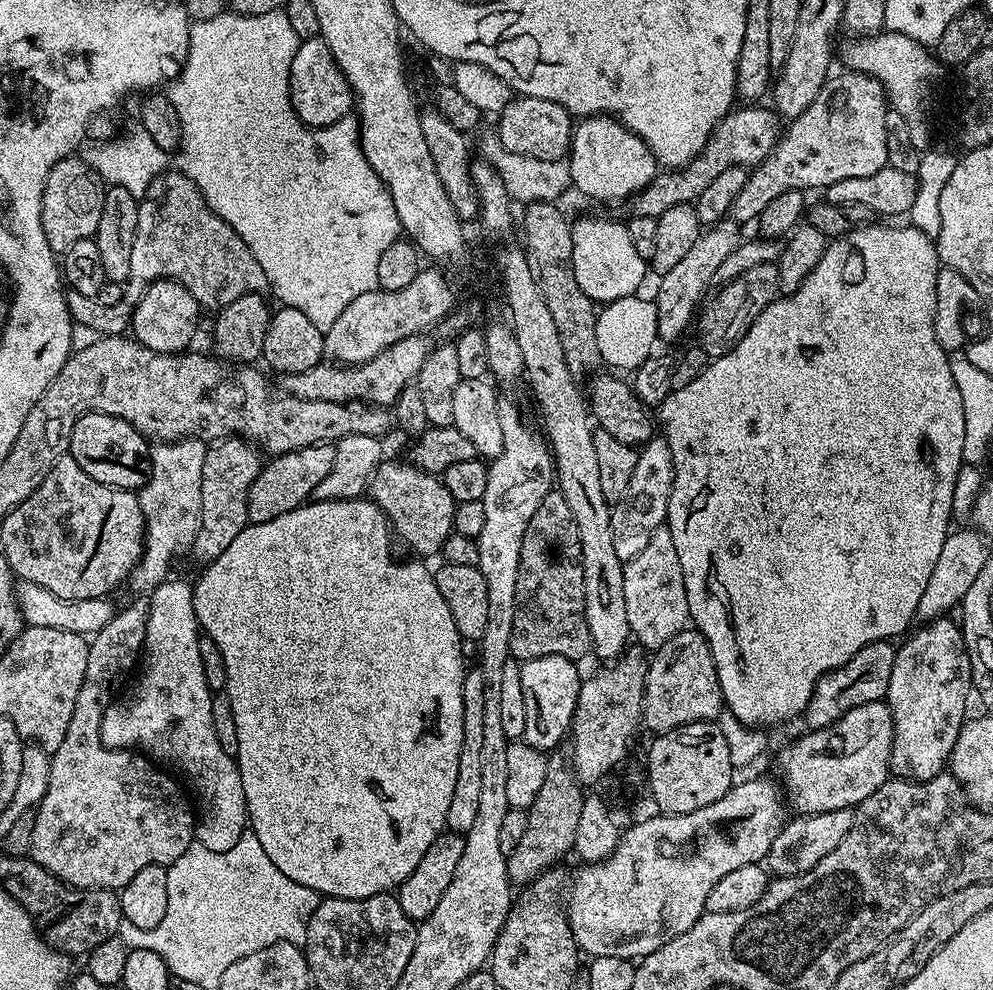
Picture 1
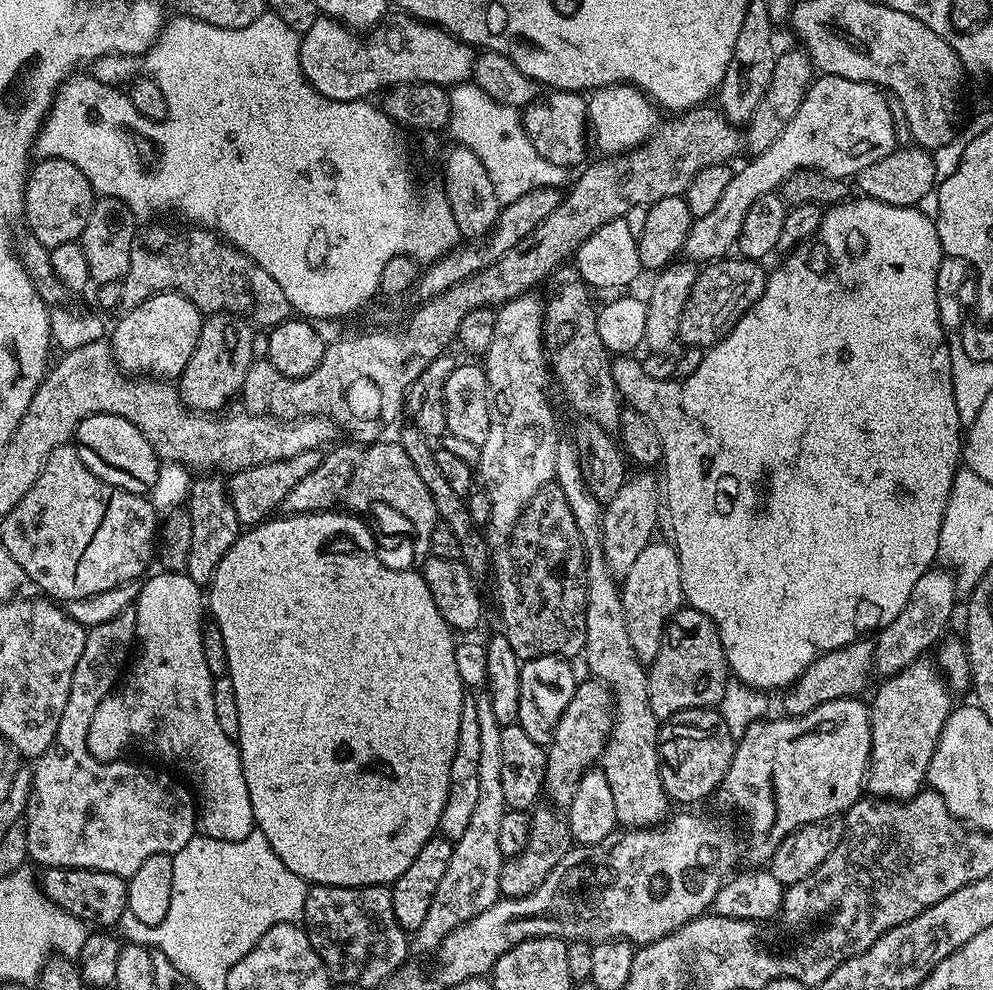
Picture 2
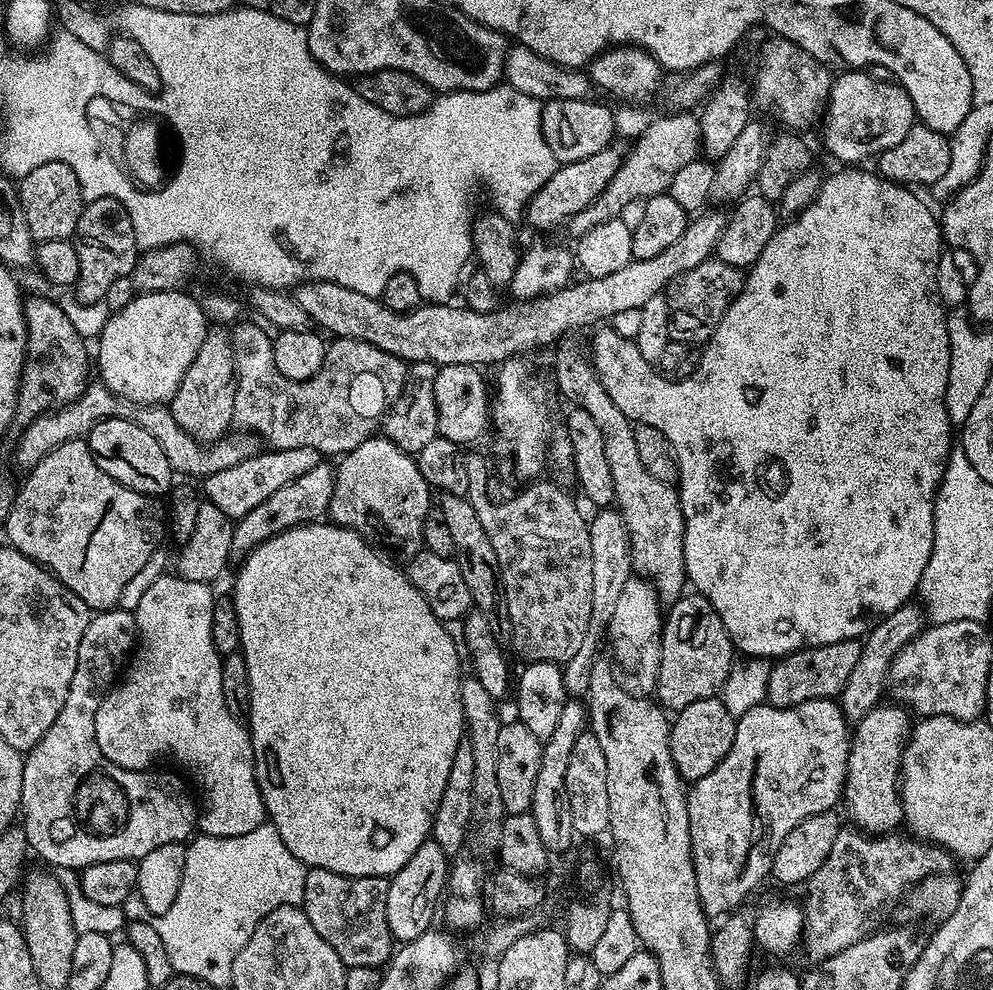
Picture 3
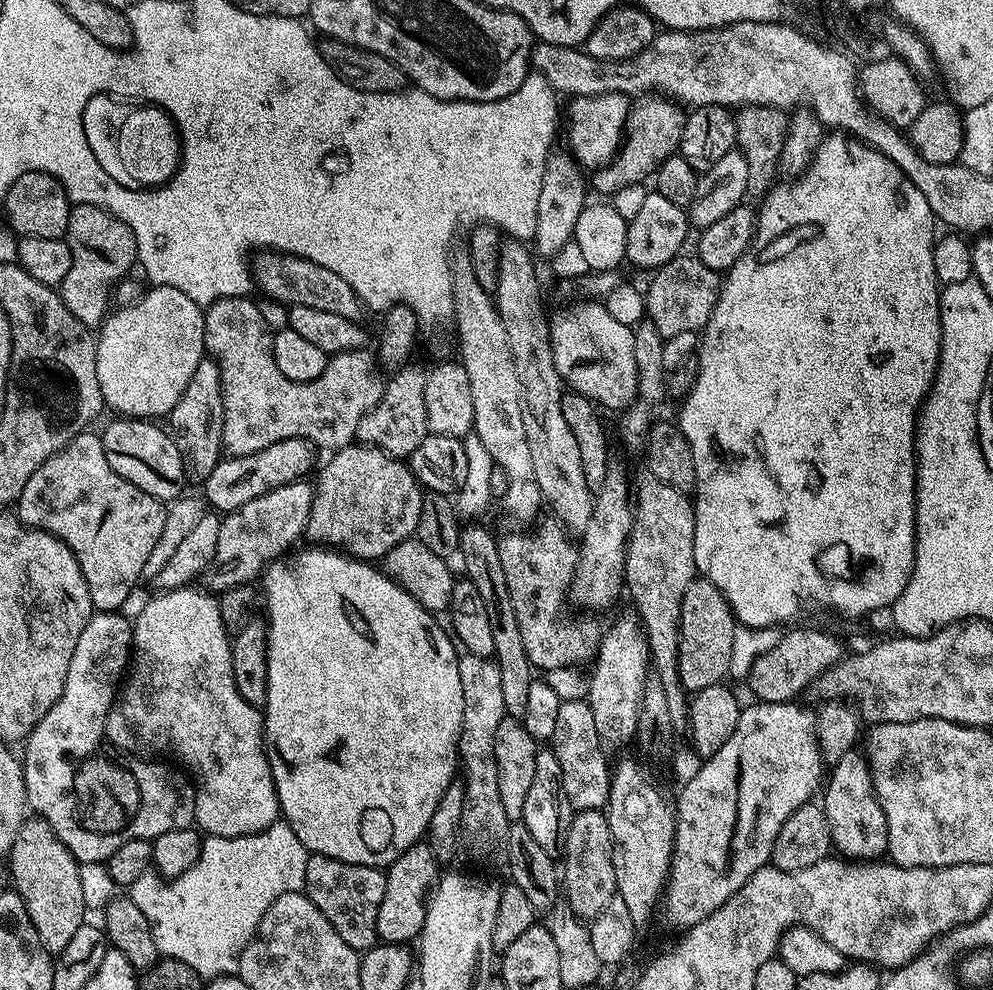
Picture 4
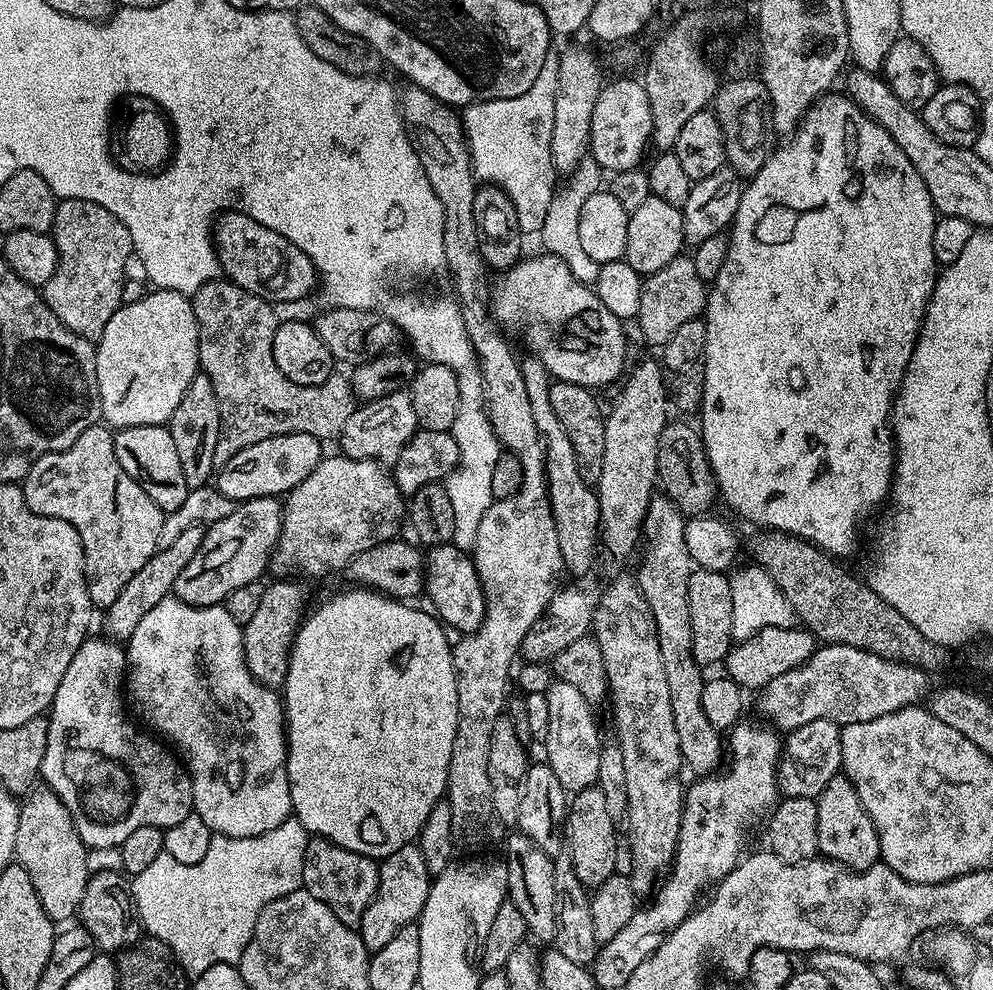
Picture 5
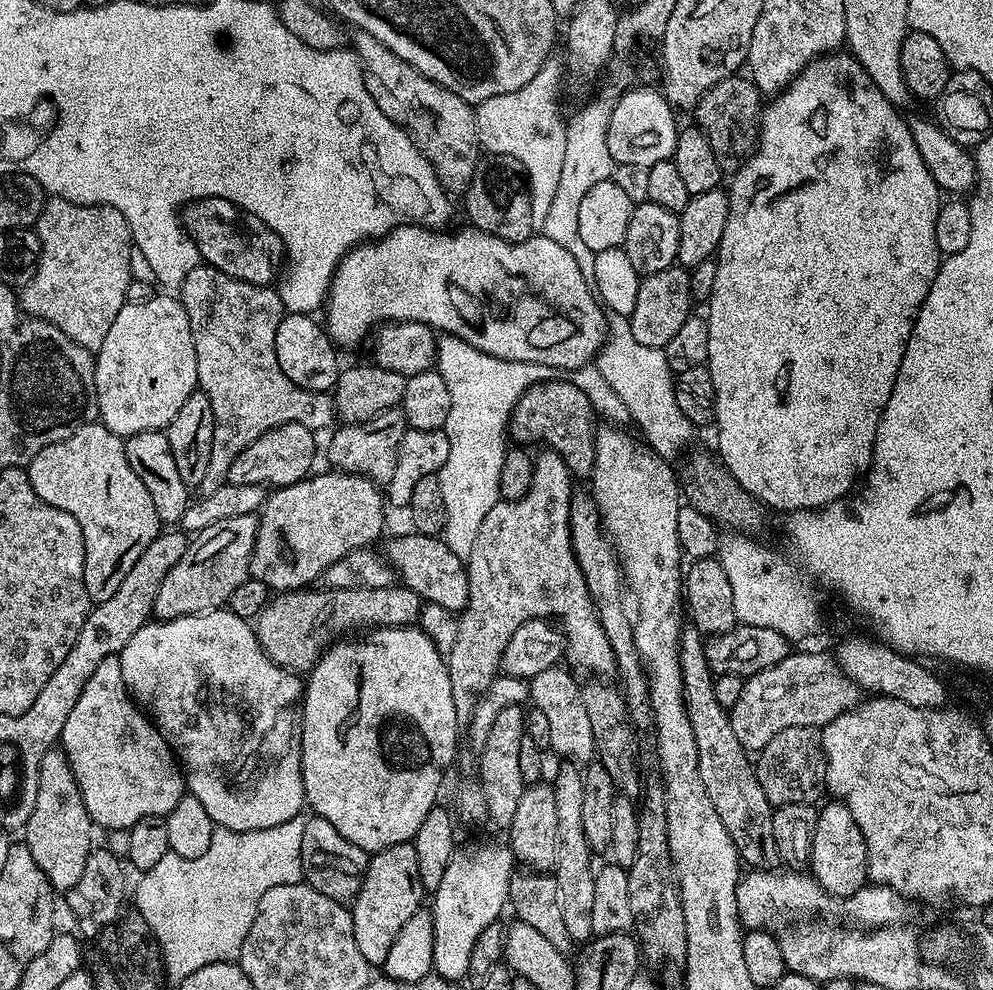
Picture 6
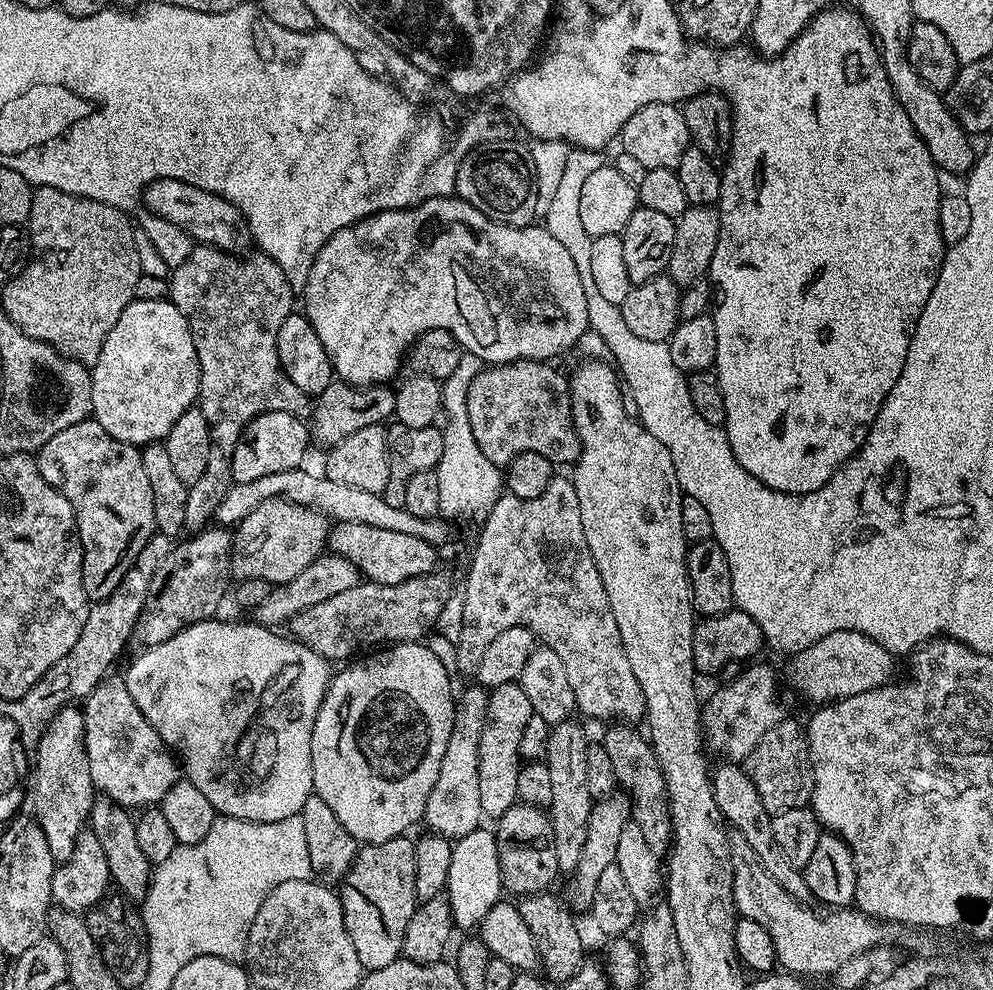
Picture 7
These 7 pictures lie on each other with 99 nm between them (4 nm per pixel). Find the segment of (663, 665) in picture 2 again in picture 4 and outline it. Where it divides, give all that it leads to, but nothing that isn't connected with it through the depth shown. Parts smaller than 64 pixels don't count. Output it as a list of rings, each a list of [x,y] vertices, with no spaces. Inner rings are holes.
[[[703,578],[692,580],[690,586],[686,586],[686,594],[682,594],[680,615],[678,674],[684,689],[695,694],[706,690],[706,686],[721,683],[729,675],[733,641],[737,637],[738,621],[718,586]]]

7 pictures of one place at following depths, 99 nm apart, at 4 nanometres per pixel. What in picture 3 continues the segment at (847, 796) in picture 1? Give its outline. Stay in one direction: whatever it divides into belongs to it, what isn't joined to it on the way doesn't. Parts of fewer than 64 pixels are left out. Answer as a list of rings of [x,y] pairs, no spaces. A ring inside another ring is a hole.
[[[832,698],[807,700],[793,708],[776,708],[763,702],[739,716],[734,742],[726,758],[686,792],[694,878],[700,905],[709,917],[728,914],[723,912],[738,907],[764,879],[769,879],[774,854],[778,846],[782,846],[782,838],[786,838],[798,822],[814,814],[833,811],[841,803],[849,743],[849,721]]]

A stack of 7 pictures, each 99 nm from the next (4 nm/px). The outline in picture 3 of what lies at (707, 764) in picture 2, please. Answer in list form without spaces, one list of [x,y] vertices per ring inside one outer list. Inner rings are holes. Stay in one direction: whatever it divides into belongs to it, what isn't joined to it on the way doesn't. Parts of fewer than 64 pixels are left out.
[[[716,696],[690,702],[690,706],[679,709],[675,716],[668,730],[668,745],[672,761],[676,764],[676,772],[685,782],[706,778],[706,774],[710,774],[710,770],[714,770],[714,766],[726,758],[734,742],[737,717],[732,716]]]

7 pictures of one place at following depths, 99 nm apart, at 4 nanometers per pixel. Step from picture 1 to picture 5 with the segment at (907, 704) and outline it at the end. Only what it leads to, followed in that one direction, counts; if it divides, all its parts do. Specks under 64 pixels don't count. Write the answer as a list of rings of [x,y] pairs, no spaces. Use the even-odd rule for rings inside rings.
[[[838,774],[826,782],[826,790],[815,797],[818,810],[818,846],[819,855],[851,868],[854,872],[864,872],[873,868],[880,860],[880,843],[874,822],[870,822],[870,814],[862,806],[858,798],[858,790],[843,774]]]

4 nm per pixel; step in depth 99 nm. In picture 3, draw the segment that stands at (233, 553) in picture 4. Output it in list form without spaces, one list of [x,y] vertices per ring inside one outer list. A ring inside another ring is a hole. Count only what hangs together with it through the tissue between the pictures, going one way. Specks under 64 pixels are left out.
[[[321,462],[317,468],[310,470],[310,474],[302,474],[302,478],[294,478],[294,482],[282,486],[282,490],[270,494],[270,498],[266,498],[266,502],[254,506],[254,510],[250,510],[250,514],[243,516],[233,527],[233,553],[250,553],[262,542],[295,528],[298,524],[323,521],[328,516],[330,498],[334,494],[335,485],[336,473],[333,465],[328,462]]]

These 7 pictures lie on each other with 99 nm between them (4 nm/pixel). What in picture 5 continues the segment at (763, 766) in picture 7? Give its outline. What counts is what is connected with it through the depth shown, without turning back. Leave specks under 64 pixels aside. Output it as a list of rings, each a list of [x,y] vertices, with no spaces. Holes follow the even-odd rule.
[[[819,720],[818,722],[806,722],[806,726],[798,726],[787,733],[780,753],[780,765],[776,767],[776,783],[780,785],[781,793],[785,797],[813,799],[826,790],[826,782],[834,778],[841,771],[842,762],[842,738],[840,737],[841,725],[832,720]]]

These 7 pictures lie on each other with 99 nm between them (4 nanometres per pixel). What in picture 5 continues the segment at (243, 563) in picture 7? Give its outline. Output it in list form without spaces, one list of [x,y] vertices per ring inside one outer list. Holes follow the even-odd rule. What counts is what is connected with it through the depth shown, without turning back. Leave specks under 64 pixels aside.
[[[335,454],[336,456],[325,455],[318,462],[318,466],[314,466],[314,470],[310,474],[310,478],[306,478],[302,482],[298,482],[298,486],[294,486],[292,491],[287,493],[286,499],[283,501],[284,521],[282,522],[282,530],[280,537],[276,543],[276,549],[272,552],[270,561],[270,572],[276,578],[304,578],[300,576],[324,576],[327,572],[339,573],[350,562],[350,558],[354,558],[358,554],[362,554],[366,550],[370,550],[370,546],[376,543],[381,544],[387,540],[397,539],[400,523],[403,525],[406,520],[406,498],[398,490],[396,481],[392,478],[392,473],[383,464],[376,464],[373,460],[359,460],[358,458],[350,458],[343,454]]]

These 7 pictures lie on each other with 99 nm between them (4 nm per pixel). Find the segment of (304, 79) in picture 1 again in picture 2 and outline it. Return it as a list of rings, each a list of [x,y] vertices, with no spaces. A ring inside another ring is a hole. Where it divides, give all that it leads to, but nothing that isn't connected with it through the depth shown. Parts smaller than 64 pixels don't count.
[[[407,14],[389,15],[387,19],[376,25],[367,33],[368,40],[357,34],[353,29],[331,18],[317,18],[314,26],[306,30],[300,37],[300,65],[302,74],[322,94],[331,100],[350,102],[371,97],[371,92],[379,93],[394,84],[442,84],[455,86],[473,79],[472,68],[476,64],[477,53],[472,45],[462,42],[458,37],[451,36],[445,28],[437,24],[427,24],[417,16]]]

